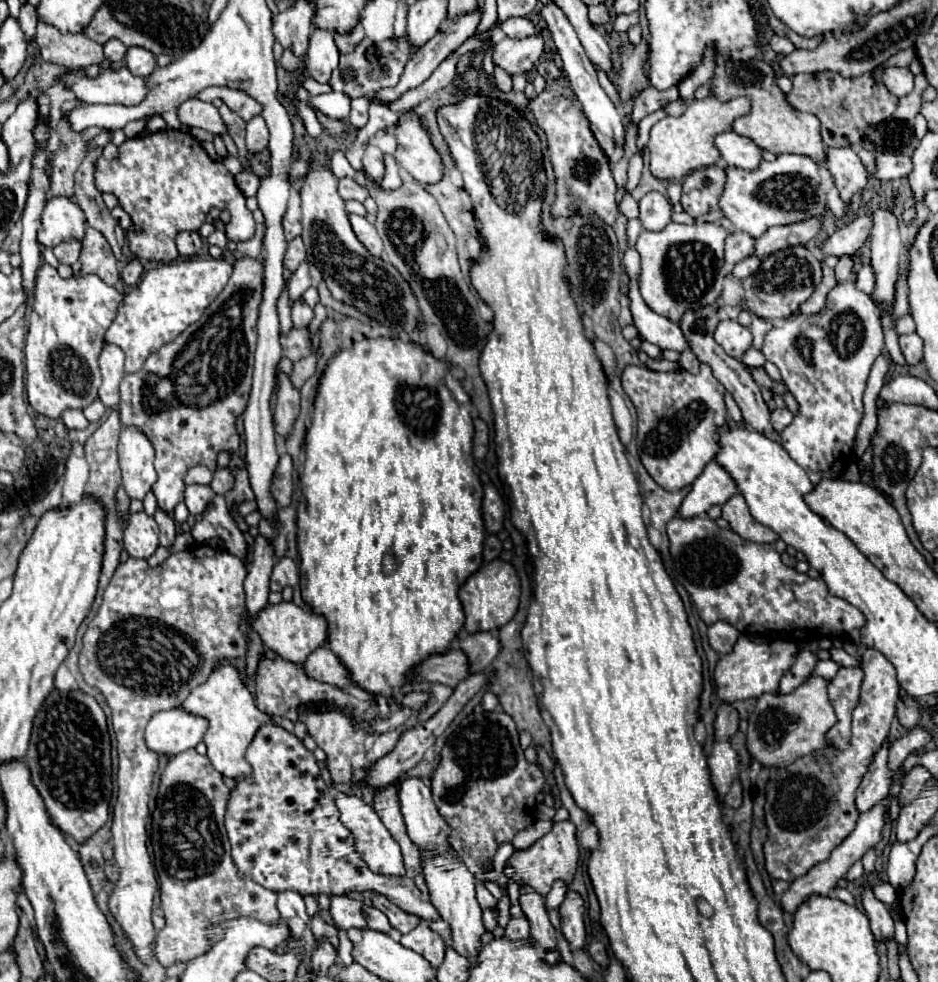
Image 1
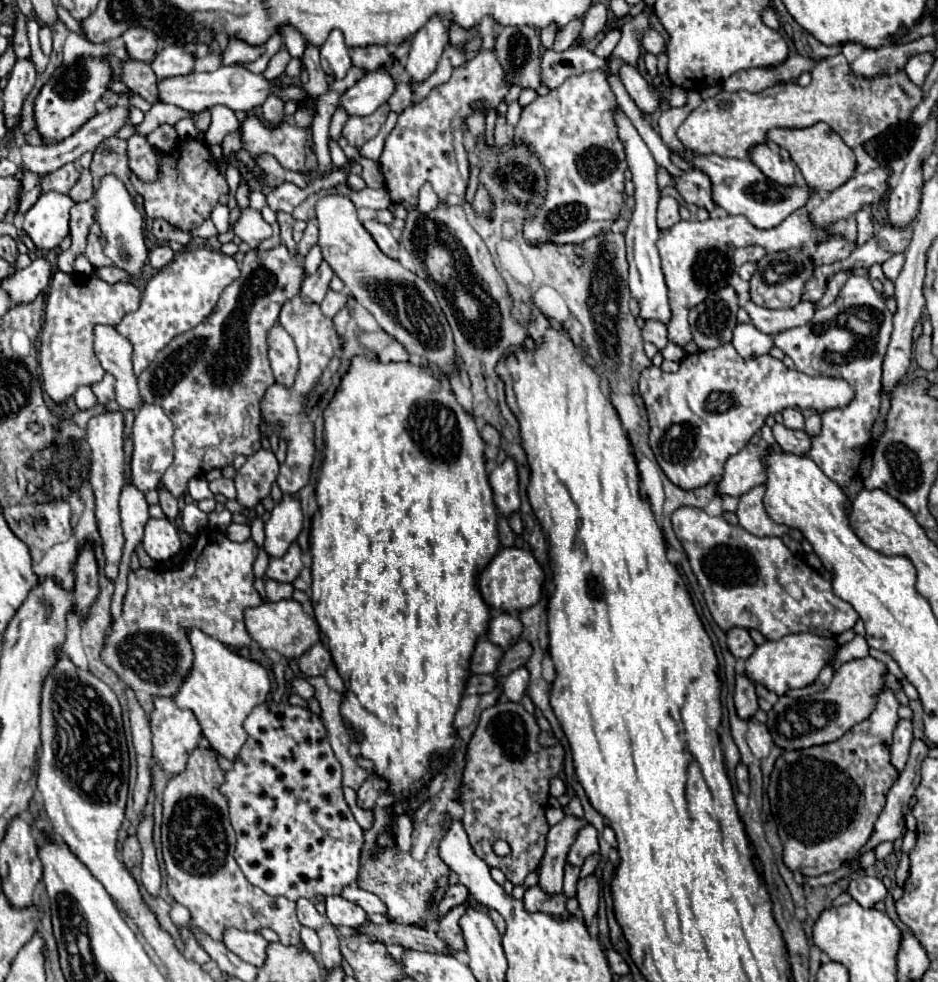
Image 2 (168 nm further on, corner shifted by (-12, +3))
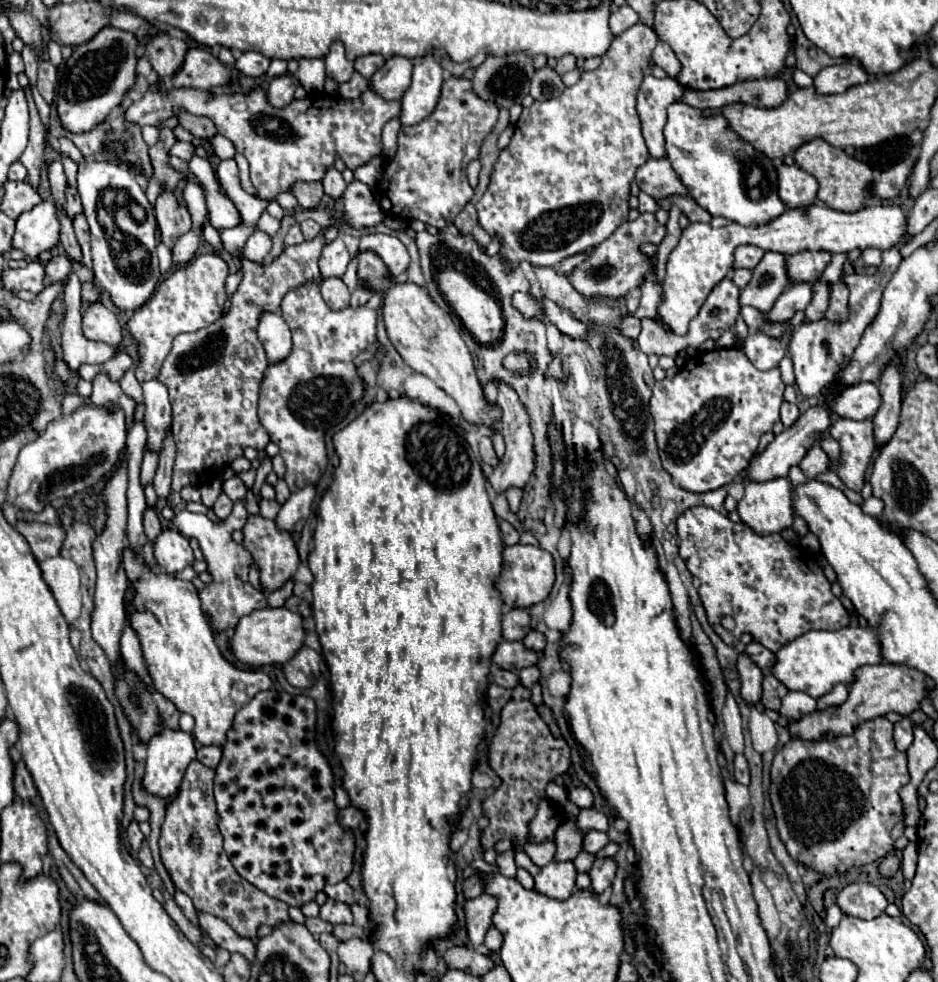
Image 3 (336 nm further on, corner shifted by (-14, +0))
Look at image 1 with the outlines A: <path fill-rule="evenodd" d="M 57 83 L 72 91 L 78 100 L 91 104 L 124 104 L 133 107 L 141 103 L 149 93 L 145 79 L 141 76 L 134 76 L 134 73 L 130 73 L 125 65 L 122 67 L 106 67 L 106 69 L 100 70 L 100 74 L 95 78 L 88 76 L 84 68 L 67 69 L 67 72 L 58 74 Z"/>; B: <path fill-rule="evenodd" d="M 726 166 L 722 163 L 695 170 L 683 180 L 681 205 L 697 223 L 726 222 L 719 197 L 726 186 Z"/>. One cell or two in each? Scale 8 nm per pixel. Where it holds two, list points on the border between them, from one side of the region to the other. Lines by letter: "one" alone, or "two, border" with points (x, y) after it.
A: one
B: one

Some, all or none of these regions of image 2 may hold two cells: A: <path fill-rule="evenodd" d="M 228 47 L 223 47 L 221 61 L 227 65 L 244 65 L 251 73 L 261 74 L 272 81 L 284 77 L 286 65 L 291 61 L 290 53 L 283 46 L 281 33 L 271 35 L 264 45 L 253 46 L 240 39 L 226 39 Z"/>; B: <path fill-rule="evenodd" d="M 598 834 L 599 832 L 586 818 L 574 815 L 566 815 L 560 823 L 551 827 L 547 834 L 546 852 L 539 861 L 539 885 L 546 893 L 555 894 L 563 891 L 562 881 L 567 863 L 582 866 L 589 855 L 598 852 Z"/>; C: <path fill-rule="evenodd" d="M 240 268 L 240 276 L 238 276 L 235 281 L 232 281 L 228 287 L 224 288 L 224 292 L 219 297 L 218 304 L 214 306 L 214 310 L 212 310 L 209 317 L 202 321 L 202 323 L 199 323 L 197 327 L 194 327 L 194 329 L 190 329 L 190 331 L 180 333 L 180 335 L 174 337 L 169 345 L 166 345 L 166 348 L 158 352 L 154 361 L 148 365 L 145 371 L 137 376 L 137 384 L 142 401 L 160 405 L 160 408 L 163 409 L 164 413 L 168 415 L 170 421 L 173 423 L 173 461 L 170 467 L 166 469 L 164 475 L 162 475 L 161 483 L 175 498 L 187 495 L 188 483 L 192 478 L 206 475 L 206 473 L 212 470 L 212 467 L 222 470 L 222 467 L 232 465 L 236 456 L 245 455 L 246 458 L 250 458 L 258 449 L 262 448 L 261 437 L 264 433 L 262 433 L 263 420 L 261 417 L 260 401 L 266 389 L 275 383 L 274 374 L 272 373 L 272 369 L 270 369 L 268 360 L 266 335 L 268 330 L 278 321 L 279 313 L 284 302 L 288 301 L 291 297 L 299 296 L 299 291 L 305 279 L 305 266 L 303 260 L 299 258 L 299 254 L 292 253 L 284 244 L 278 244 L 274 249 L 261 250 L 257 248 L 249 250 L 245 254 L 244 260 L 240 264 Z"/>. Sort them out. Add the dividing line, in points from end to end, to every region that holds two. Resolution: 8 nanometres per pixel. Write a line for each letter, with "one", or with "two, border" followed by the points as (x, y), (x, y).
A: two, border (282, 45), (269, 59), (261, 73)
B: two, border (588, 824), (574, 838), (566, 854), (567, 862)
C: one

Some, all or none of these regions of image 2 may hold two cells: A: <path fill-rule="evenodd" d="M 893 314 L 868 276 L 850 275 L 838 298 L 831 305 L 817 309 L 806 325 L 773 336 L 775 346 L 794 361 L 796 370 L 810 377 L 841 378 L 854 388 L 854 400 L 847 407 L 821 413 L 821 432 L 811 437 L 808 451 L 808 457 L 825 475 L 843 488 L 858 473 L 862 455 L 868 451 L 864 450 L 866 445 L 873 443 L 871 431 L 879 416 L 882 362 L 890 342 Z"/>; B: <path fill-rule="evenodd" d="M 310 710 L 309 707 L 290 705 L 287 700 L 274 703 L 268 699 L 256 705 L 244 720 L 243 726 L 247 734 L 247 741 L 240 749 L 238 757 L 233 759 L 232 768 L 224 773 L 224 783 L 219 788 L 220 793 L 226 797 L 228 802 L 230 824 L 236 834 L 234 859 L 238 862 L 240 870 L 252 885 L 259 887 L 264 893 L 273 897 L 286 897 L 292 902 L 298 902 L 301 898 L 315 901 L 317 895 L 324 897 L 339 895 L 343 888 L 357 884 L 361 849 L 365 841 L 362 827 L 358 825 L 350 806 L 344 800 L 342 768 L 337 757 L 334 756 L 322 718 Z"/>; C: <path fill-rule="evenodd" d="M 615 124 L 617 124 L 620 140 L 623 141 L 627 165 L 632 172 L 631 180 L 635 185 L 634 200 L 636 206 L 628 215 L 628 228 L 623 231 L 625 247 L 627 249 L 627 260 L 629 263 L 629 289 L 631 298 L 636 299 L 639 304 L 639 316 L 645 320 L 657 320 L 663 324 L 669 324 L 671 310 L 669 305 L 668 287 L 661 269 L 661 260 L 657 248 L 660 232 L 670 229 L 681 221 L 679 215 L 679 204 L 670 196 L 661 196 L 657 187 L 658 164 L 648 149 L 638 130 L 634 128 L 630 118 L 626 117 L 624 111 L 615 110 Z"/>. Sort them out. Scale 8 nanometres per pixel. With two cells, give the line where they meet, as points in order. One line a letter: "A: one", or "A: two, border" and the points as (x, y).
A: one
B: one
C: two, border (661, 196), (656, 207), (656, 224), (661, 230)

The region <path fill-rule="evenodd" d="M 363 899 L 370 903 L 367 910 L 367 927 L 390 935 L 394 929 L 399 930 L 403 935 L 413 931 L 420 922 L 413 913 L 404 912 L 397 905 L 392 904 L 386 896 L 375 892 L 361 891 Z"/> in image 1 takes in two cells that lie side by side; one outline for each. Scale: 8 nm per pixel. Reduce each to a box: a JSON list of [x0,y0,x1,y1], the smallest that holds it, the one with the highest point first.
[[361,891,420,935],[366,906,395,935]]

